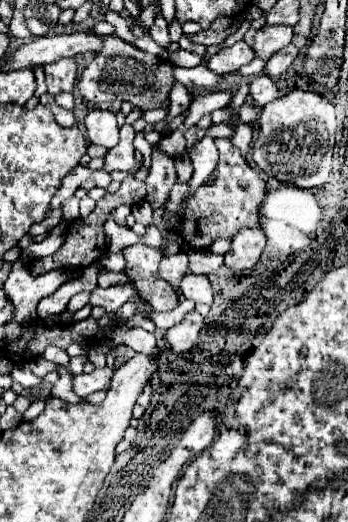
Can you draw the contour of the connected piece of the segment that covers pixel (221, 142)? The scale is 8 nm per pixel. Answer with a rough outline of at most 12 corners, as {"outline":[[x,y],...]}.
{"outline":[[228,138],[194,194],[176,180],[164,226],[192,250],[256,228],[266,182]]}

